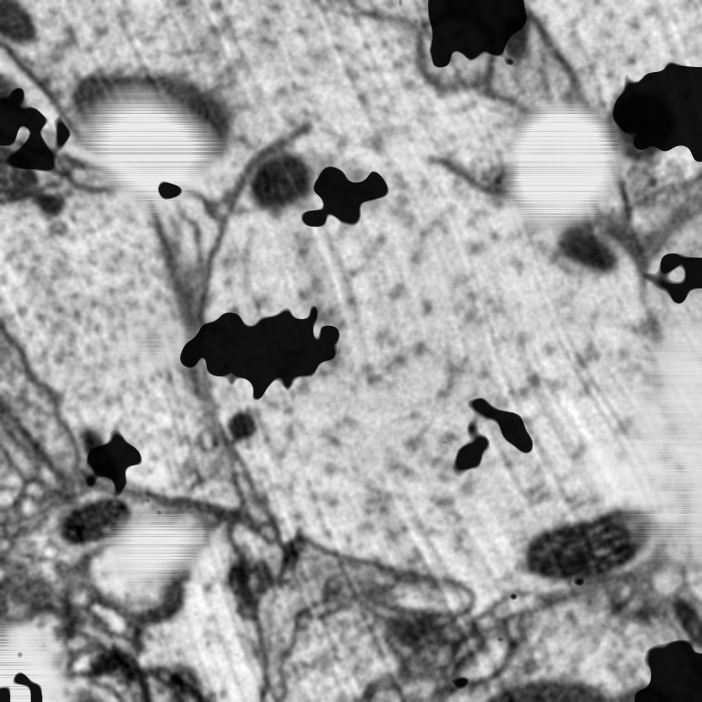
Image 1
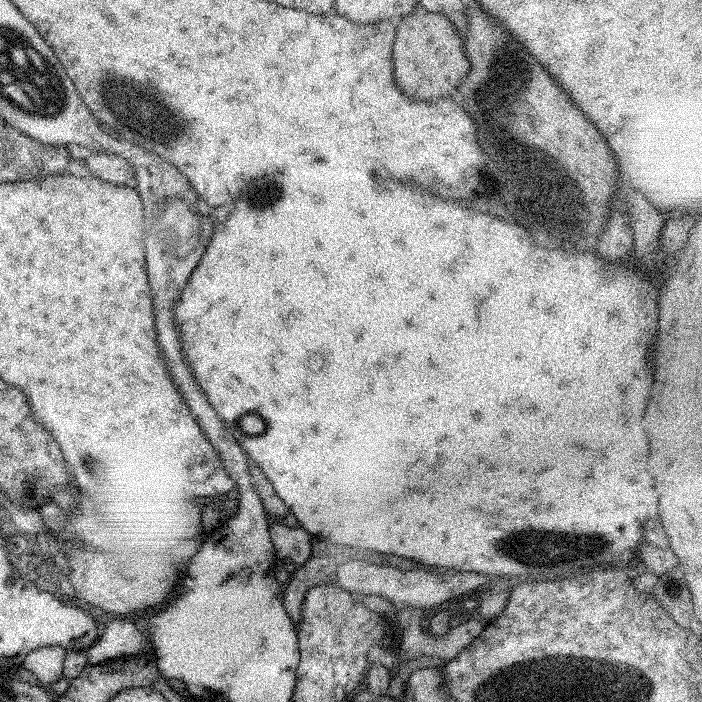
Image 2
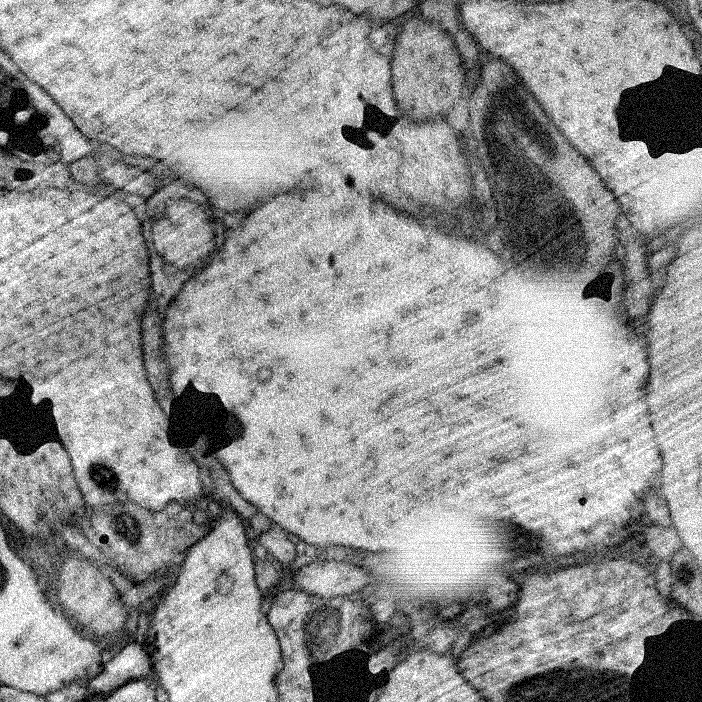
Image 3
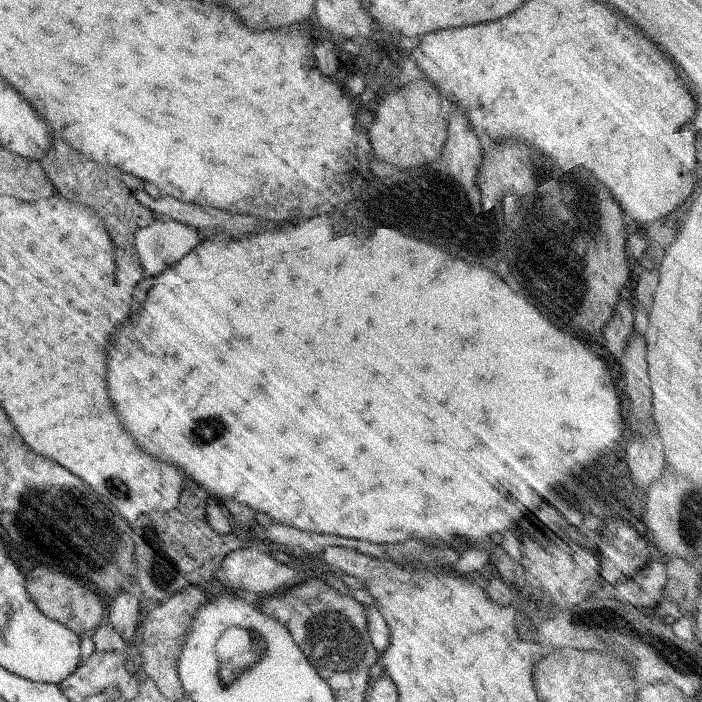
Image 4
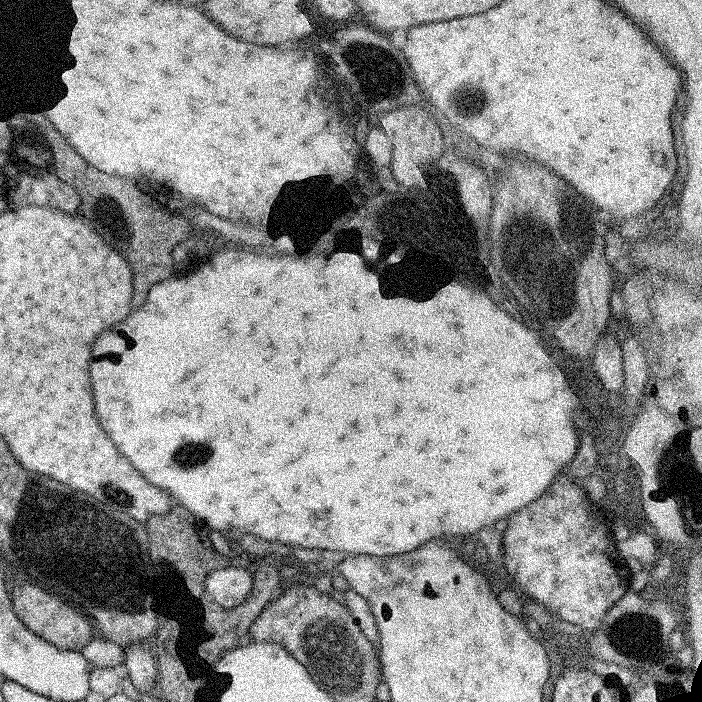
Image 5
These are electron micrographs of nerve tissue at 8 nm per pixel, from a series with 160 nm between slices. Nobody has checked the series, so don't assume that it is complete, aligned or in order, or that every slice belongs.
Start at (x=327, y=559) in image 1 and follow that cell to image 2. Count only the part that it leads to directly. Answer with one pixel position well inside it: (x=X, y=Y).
(x=324, y=560)

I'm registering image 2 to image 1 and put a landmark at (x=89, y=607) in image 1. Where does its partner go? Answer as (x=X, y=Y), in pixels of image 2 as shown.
(x=99, y=610)

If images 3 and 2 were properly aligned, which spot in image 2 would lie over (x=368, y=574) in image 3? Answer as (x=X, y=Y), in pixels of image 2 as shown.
(x=381, y=579)

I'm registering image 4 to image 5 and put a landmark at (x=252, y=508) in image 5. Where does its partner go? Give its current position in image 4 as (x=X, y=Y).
(x=252, y=495)

